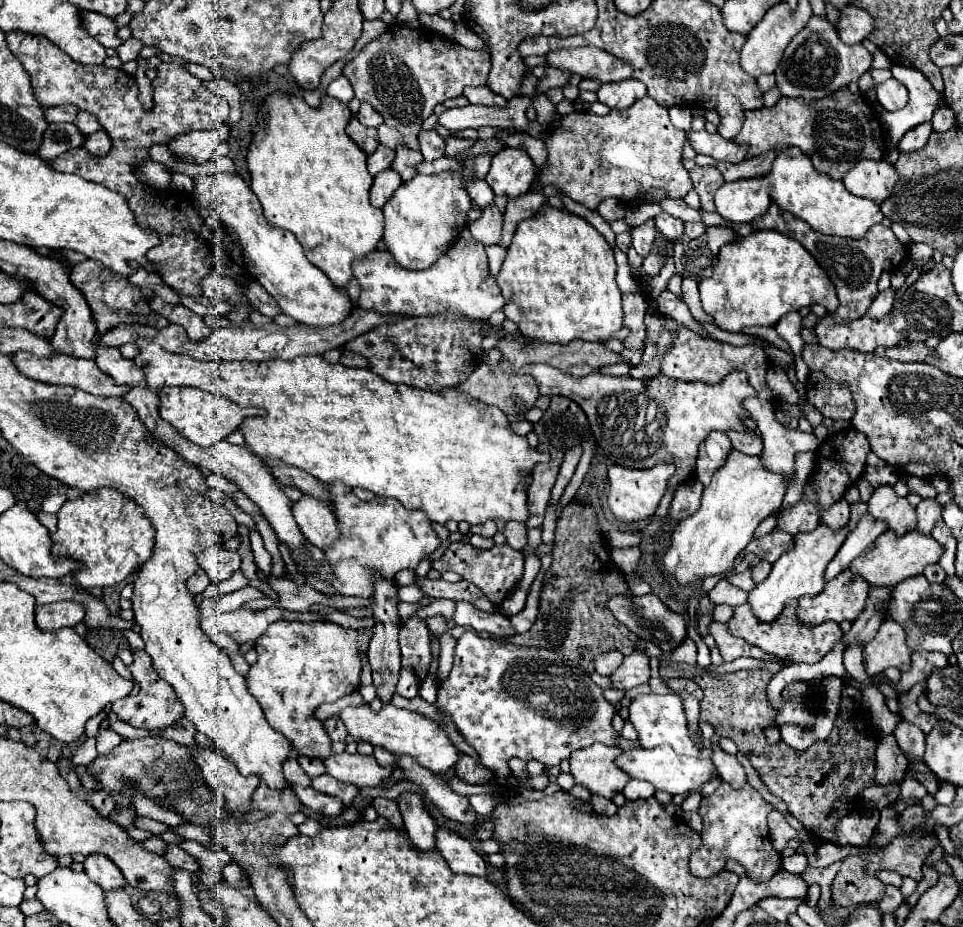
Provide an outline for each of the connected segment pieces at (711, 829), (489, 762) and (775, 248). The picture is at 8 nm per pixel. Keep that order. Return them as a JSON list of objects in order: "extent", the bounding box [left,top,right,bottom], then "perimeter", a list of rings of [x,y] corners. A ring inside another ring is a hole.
[{"extent":[689,781,781,882],"perimeter":[[[725,781],[719,789],[703,797],[699,805],[699,815],[703,817],[703,831],[701,831],[701,847],[691,853],[689,871],[695,877],[713,877],[725,871],[725,863],[729,859],[743,865],[747,876],[755,882],[768,881],[779,871],[781,855],[773,849],[769,839],[767,815],[773,811],[773,805],[767,803],[753,787],[743,791],[731,789]]]},{"extent":[437,631,617,775],"perimeter":[[[465,631],[455,645],[455,659],[449,679],[439,687],[437,705],[445,709],[463,739],[477,751],[481,763],[495,771],[495,775],[511,775],[509,759],[539,759],[545,767],[559,765],[571,751],[589,747],[595,741],[617,745],[617,733],[611,727],[615,707],[605,701],[603,691],[581,669],[575,669],[569,661],[559,659],[547,649],[517,647],[513,643],[483,639],[475,631]]]},{"extent":[699,231,839,333],"perimeter":[[[755,231],[735,243],[727,243],[713,267],[713,275],[699,283],[701,307],[715,321],[719,329],[741,333],[747,327],[773,327],[785,313],[799,311],[801,307],[811,307],[815,303],[823,305],[829,313],[839,307],[835,287],[831,285],[827,273],[813,261],[813,257],[795,239],[789,239],[777,231]]]}]

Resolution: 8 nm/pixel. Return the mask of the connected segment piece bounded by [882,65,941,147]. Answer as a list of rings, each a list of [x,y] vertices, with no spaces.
[[[893,65],[891,73],[909,91],[909,101],[907,101],[905,109],[897,109],[897,111],[882,114],[882,121],[889,135],[890,143],[888,144],[895,147],[897,141],[909,129],[917,127],[919,123],[931,121],[933,111],[939,107],[941,95],[931,87],[931,83],[917,69],[903,67],[903,65]]]

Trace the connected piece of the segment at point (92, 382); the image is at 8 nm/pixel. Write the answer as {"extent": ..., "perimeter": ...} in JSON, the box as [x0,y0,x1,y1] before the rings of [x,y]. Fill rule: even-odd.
{"extent":[13,353,127,397],"perimeter":[[[17,353],[13,355],[13,363],[15,367],[27,375],[29,379],[41,381],[41,383],[51,383],[51,385],[71,385],[77,389],[83,389],[87,393],[93,395],[113,395],[113,397],[121,397],[123,393],[127,393],[127,385],[117,385],[113,381],[113,377],[109,377],[107,373],[103,373],[93,359],[75,359],[75,357],[67,357],[67,355],[53,355],[53,357],[35,357],[31,353]]]}

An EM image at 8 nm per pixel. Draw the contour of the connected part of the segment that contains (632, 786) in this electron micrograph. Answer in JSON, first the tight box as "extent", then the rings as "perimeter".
{"extent":[621,779,655,801],"perimeter":[[[629,779],[629,783],[625,785],[625,789],[621,791],[625,795],[625,799],[635,801],[635,799],[649,799],[655,793],[655,787],[643,779]]]}

